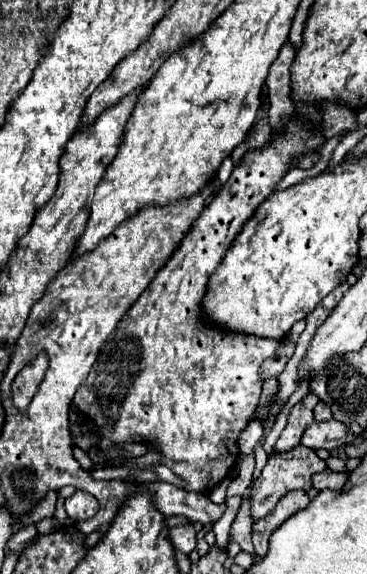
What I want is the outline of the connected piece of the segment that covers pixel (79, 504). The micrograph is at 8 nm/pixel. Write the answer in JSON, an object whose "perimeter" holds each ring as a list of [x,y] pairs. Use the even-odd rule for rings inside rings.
{"perimeter":[[[77,490],[73,496],[69,496],[65,500],[65,510],[73,520],[87,520],[87,518],[93,518],[97,514],[99,502],[89,492]]]}

